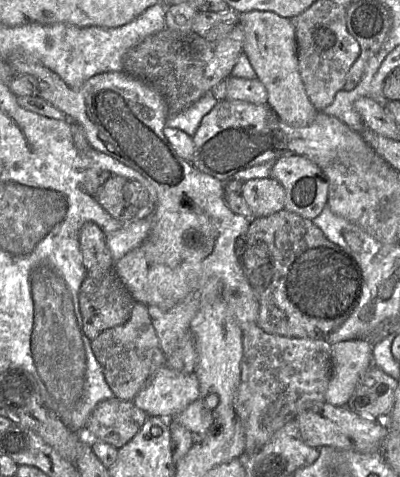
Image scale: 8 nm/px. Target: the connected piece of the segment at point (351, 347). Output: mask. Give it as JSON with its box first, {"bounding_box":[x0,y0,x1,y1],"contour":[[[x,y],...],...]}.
{"bounding_box":[326,340,373,406],"contour":[[[346,340],[331,345],[332,374],[326,400],[347,406],[359,379],[373,364],[373,347],[367,340]]]}

